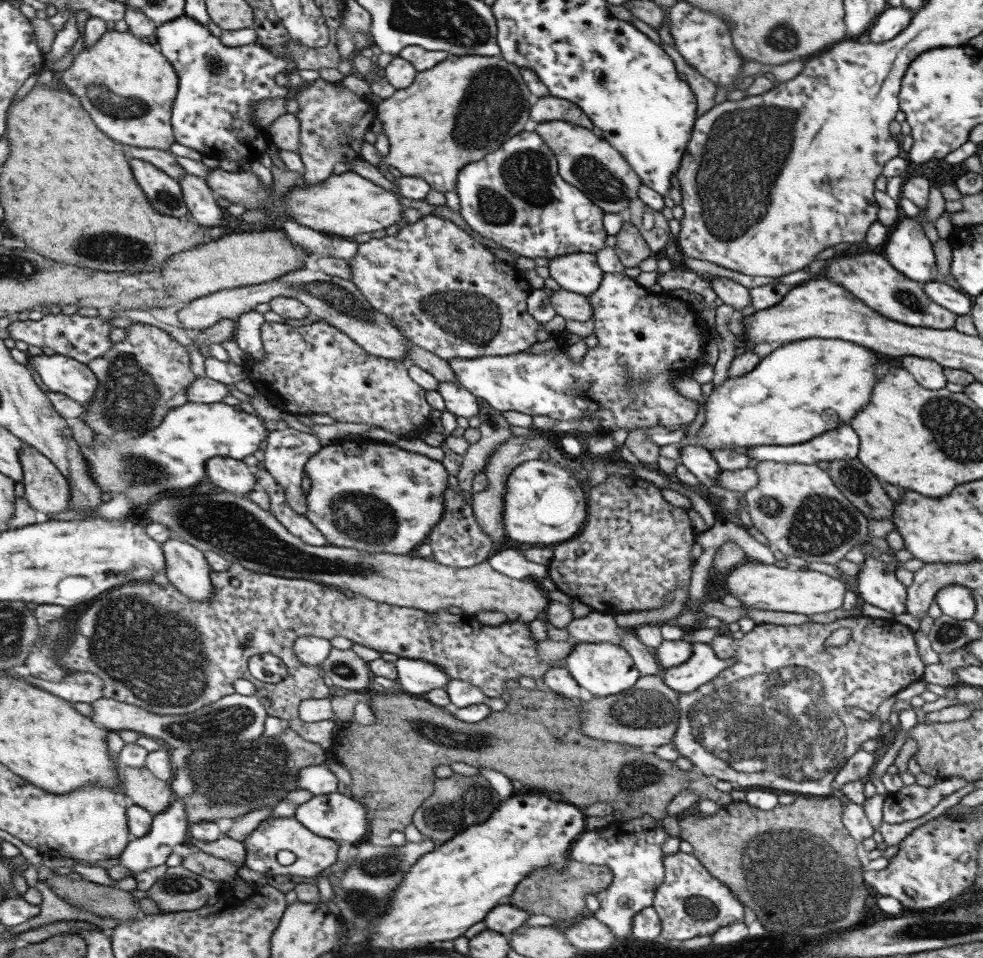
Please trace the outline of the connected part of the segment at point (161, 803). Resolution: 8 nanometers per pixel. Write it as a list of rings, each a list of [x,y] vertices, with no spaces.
[[[119,766],[119,773],[122,779],[121,792],[127,797],[128,803],[144,808],[153,815],[166,811],[169,803],[173,800],[169,783],[159,780],[149,770],[143,767]]]

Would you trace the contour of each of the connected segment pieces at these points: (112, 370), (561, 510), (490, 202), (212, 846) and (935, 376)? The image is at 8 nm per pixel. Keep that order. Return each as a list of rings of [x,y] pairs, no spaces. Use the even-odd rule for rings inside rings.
[[[139,322],[124,329],[125,336],[121,341],[113,343],[105,354],[86,364],[97,379],[97,388],[84,410],[83,420],[94,435],[113,442],[125,442],[156,428],[169,409],[187,403],[186,388],[196,379],[189,371],[186,348],[175,341],[171,334]]]
[[[545,457],[515,466],[503,496],[503,531],[519,544],[558,544],[573,538],[586,520],[586,490],[580,477],[565,472]]]
[[[521,131],[519,134],[512,136],[509,140],[502,142],[497,150],[486,154],[481,160],[465,164],[465,166],[461,167],[460,171],[457,173],[454,191],[459,199],[459,214],[466,224],[481,236],[489,238],[489,240],[493,240],[493,242],[497,242],[501,247],[506,248],[519,256],[530,259],[545,258],[549,260],[557,258],[557,256],[565,256],[569,254],[595,254],[599,250],[605,248],[604,240],[605,236],[608,234],[602,225],[604,212],[596,204],[593,204],[592,201],[580,191],[580,189],[575,188],[571,184],[567,184],[559,176],[558,166],[556,165],[556,160],[551,149],[544,143],[544,140],[541,140],[540,136],[535,134],[535,131]]]
[[[187,828],[187,832],[185,832],[183,839],[186,845],[192,846],[192,849],[227,860],[227,862],[230,862],[233,866],[236,866],[236,868],[244,864],[244,846],[240,842],[237,842],[237,840],[221,836],[217,840],[211,842],[199,842],[199,840],[190,836],[188,832],[189,829]]]
[[[900,356],[894,361],[927,390],[939,390],[945,386],[946,378],[942,368],[932,360],[918,356]]]

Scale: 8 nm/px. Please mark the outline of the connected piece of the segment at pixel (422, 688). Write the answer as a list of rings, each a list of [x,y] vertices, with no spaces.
[[[401,657],[392,663],[396,668],[401,692],[409,695],[425,694],[435,688],[441,688],[449,679],[446,672],[426,660]]]

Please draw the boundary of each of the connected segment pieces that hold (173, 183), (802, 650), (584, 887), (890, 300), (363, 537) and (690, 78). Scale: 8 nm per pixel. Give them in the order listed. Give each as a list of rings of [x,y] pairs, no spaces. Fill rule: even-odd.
[[[131,158],[128,159],[128,164],[136,185],[143,191],[149,206],[153,208],[153,210],[165,216],[173,216],[175,218],[183,218],[183,216],[187,214],[187,207],[183,204],[182,192],[180,191],[178,181],[167,176],[162,170],[155,168],[155,166],[144,160]]]
[[[862,615],[861,617],[855,616],[836,619],[827,624],[819,624],[813,621],[787,626],[767,623],[758,624],[749,632],[744,633],[740,639],[733,639],[733,637],[717,634],[709,642],[715,656],[718,656],[720,659],[735,658],[735,662],[725,668],[725,670],[722,670],[717,676],[714,676],[708,683],[697,687],[695,691],[678,695],[677,712],[679,713],[679,722],[675,728],[672,743],[682,757],[690,760],[694,766],[694,770],[714,780],[719,779],[734,783],[737,789],[747,788],[747,786],[761,786],[761,788],[773,788],[773,790],[781,790],[781,792],[793,792],[793,796],[814,798],[830,796],[833,789],[831,786],[833,777],[843,764],[845,764],[845,761],[861,748],[863,741],[880,738],[880,723],[869,719],[869,714],[873,714],[883,700],[894,696],[898,690],[901,690],[910,682],[915,682],[922,678],[924,665],[919,659],[913,633],[914,631],[907,626],[896,623],[892,619],[871,618]],[[837,628],[849,628],[851,638],[843,645],[827,646],[825,638],[833,630],[837,630]]]
[[[568,857],[566,865],[559,872],[553,867],[534,868],[519,884],[508,899],[513,906],[530,912],[533,916],[552,917],[556,921],[556,927],[566,926],[575,922],[582,914],[589,913],[586,910],[585,896],[605,888],[612,879],[610,870],[605,866],[581,864]]]
[[[878,250],[856,256],[843,253],[841,256],[828,258],[826,265],[822,268],[821,277],[835,284],[841,284],[867,308],[873,308],[877,314],[905,326],[945,330],[951,329],[957,318],[956,314],[935,304],[924,293],[921,283],[909,280],[893,268]]]
[[[338,440],[332,442],[328,445],[323,445],[322,448],[316,453],[313,454],[305,462],[302,473],[309,479],[311,483],[311,488],[306,492],[306,512],[304,518],[311,524],[313,527],[321,533],[329,545],[343,548],[353,548],[355,550],[361,550],[367,553],[389,553],[397,555],[406,555],[408,550],[415,548],[415,546],[425,542],[426,536],[431,532],[431,528],[441,520],[441,514],[443,514],[443,494],[447,490],[447,476],[448,473],[445,471],[445,468],[436,462],[435,460],[430,460],[421,454],[415,454],[415,452],[406,452],[405,450],[400,450],[397,446],[392,444],[384,444],[379,442],[369,442],[362,440]]]
[[[663,43],[660,48],[669,56],[669,58],[671,58],[671,61],[673,61],[675,71],[680,72],[685,76],[685,81],[691,90],[691,93],[693,93],[693,97],[695,97],[695,115],[696,118],[699,118],[699,116],[705,114],[707,110],[710,110],[715,105],[713,96],[717,86],[708,78],[701,76],[695,68],[689,66],[674,48]]]

